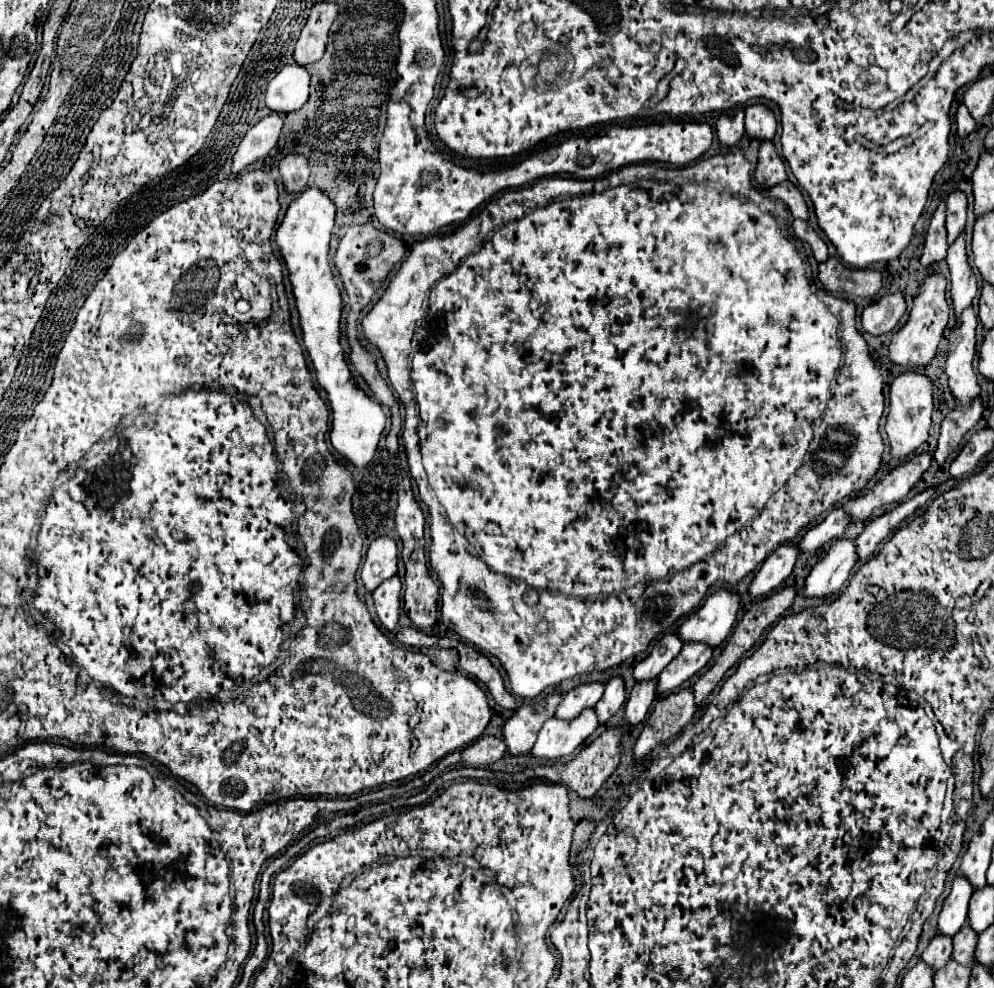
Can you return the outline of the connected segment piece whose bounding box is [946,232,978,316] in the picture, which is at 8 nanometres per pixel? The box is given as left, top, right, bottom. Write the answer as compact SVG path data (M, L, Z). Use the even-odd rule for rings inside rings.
M964 232L954 240L954 244L948 246L946 262L950 266L950 294L956 316L962 314L964 308L972 304L972 298L976 296L976 276L972 274L972 268L968 264L966 256L966 244L964 244Z

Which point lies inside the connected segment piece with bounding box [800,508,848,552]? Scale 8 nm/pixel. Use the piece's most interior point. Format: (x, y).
(832, 526)

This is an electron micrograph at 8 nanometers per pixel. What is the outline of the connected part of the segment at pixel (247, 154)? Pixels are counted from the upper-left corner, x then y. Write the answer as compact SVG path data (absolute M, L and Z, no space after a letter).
M268 114L256 126L252 126L246 132L246 136L242 138L242 142L234 154L232 172L238 174L242 168L250 166L254 160L264 158L276 146L282 126L284 126L284 122L282 122L280 114Z

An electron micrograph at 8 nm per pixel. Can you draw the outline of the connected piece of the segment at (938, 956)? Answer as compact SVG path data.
M936 934L930 940L928 948L924 950L922 960L926 964L930 964L934 970L938 970L938 968L946 966L946 962L950 960L950 956L952 956L952 938L948 938L944 934Z

